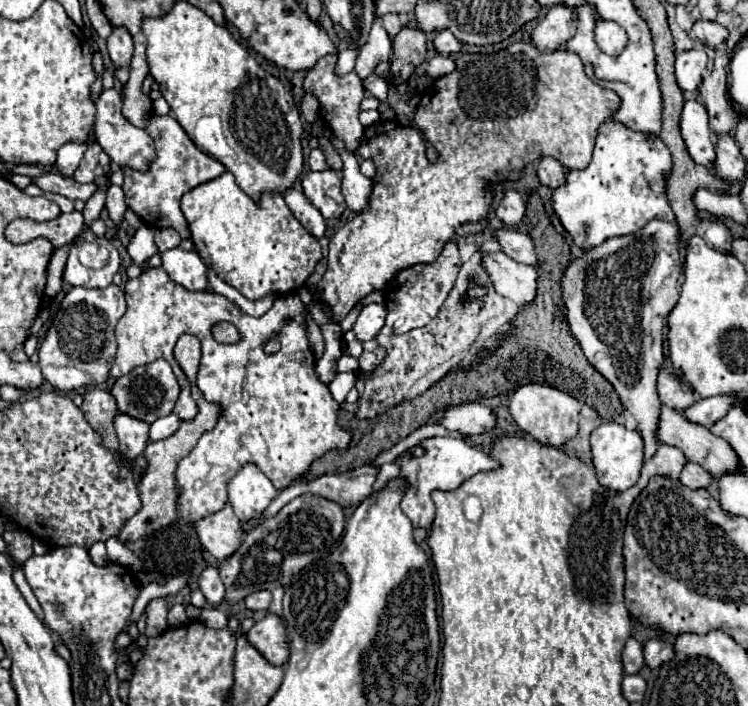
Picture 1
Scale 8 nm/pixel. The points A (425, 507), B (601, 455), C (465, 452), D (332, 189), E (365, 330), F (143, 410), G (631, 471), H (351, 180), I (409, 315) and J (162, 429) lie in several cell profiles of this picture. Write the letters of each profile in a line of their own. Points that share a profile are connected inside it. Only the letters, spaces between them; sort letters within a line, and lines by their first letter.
A C
B G
D
E
F
H
I
J

